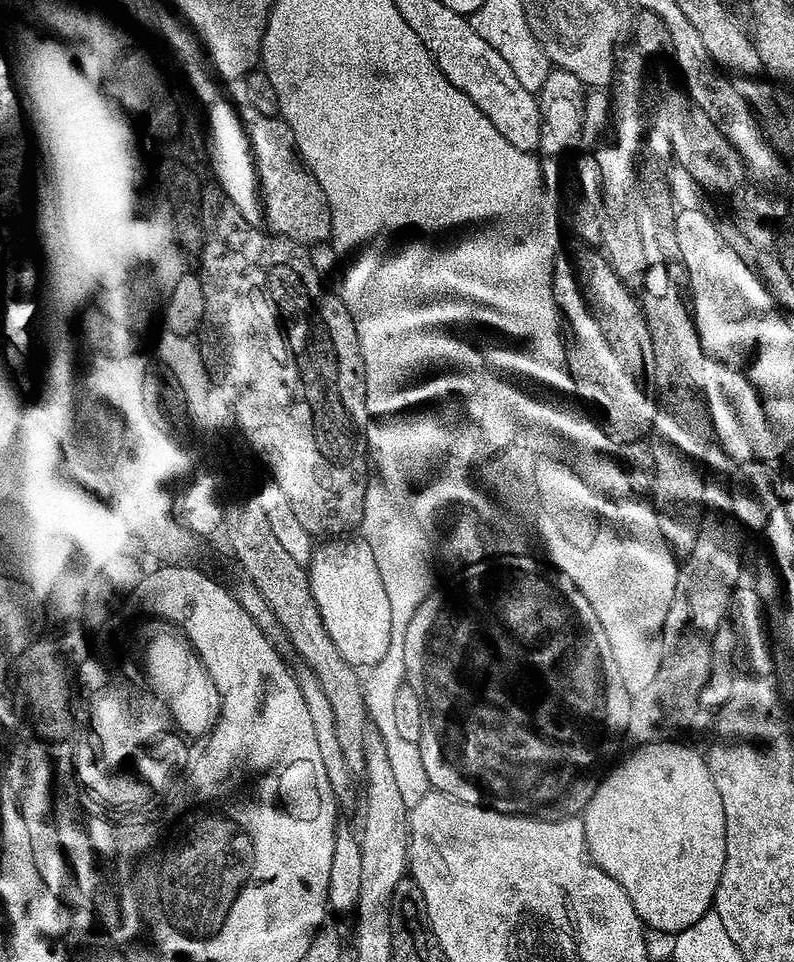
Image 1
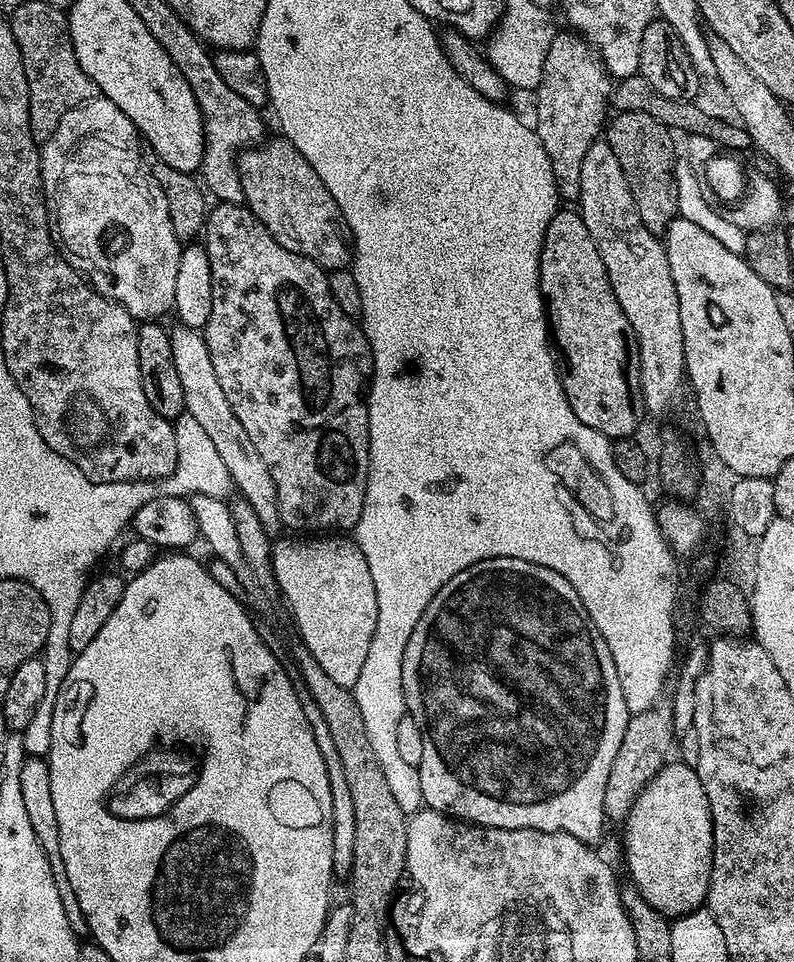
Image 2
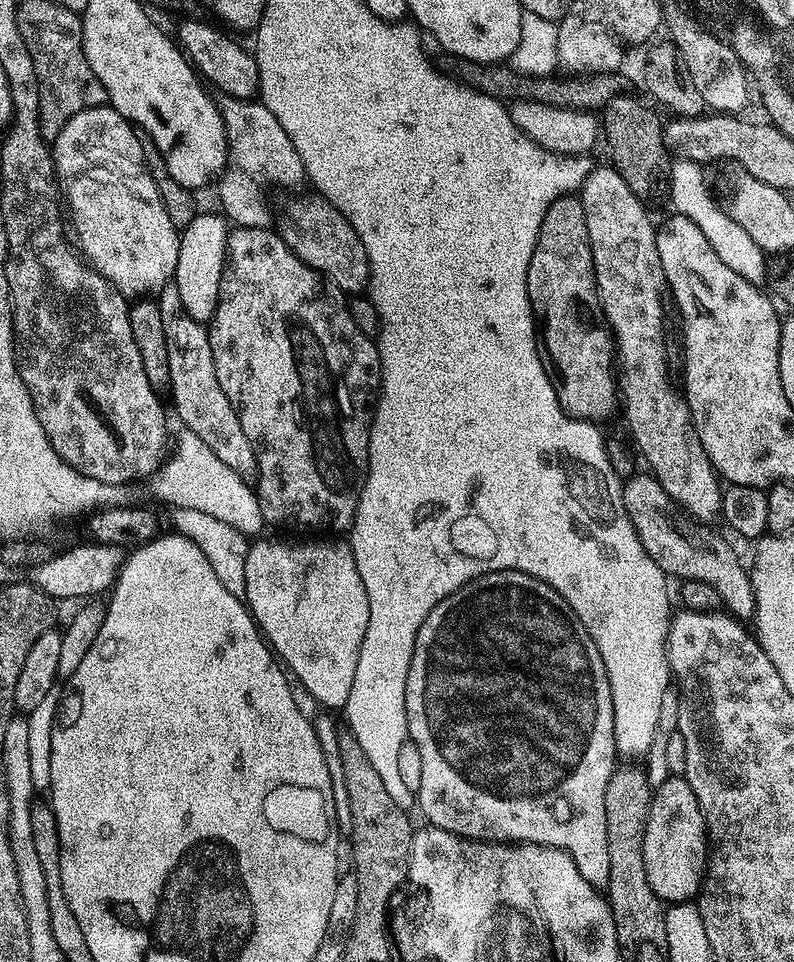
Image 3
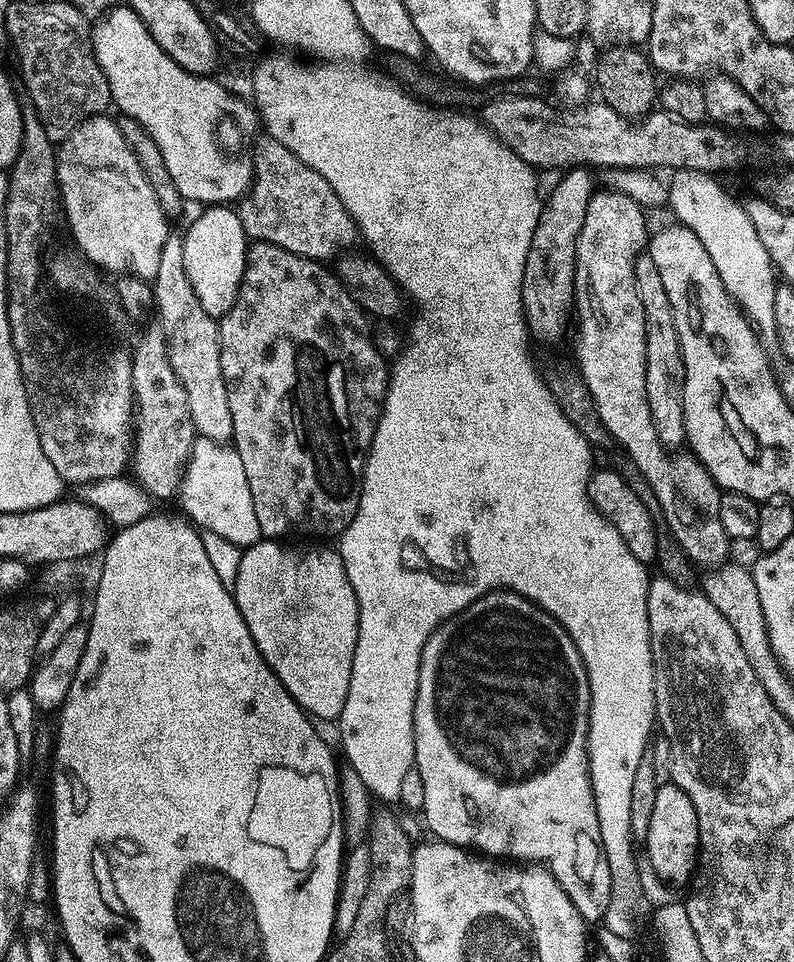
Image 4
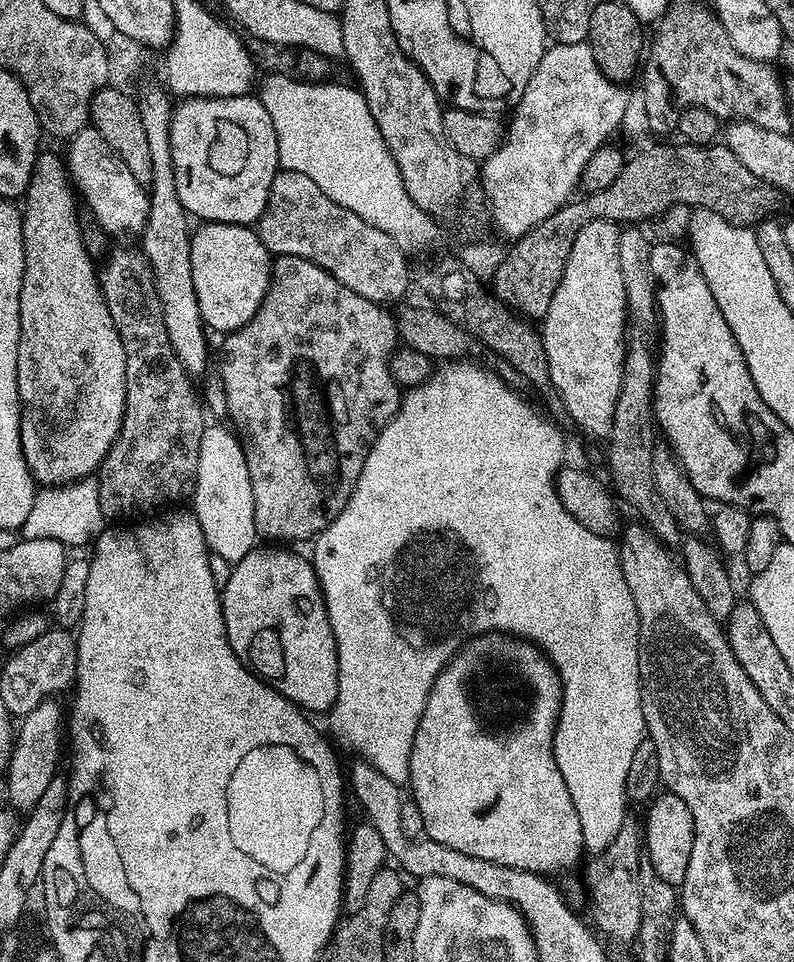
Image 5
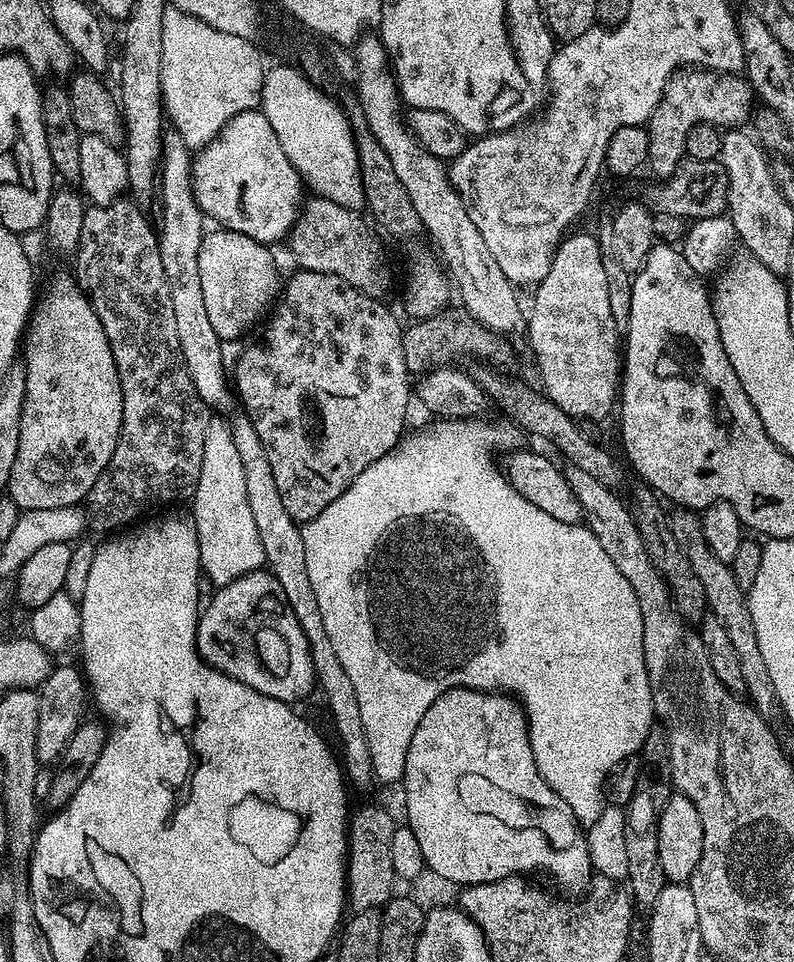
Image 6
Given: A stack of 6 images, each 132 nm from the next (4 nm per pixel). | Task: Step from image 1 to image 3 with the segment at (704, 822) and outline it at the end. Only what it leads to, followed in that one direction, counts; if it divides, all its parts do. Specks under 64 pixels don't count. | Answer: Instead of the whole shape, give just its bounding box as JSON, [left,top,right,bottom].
[644,774,708,905]

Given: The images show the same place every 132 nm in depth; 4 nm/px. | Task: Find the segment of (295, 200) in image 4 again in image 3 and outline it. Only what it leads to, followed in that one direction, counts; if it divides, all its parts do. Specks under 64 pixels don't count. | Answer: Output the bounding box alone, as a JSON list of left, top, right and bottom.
[218,95,305,228]

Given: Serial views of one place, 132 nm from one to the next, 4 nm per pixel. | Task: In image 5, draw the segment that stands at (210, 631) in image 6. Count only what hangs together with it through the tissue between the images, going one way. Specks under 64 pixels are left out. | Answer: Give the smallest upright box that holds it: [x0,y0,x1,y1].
[220,546,338,714]

